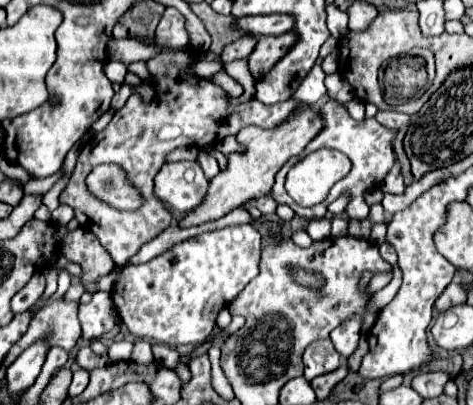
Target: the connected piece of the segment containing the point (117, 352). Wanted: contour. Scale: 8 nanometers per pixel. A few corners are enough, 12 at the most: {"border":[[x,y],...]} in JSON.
{"border":[[114,342],[108,350],[112,362],[127,361],[133,343]]}

